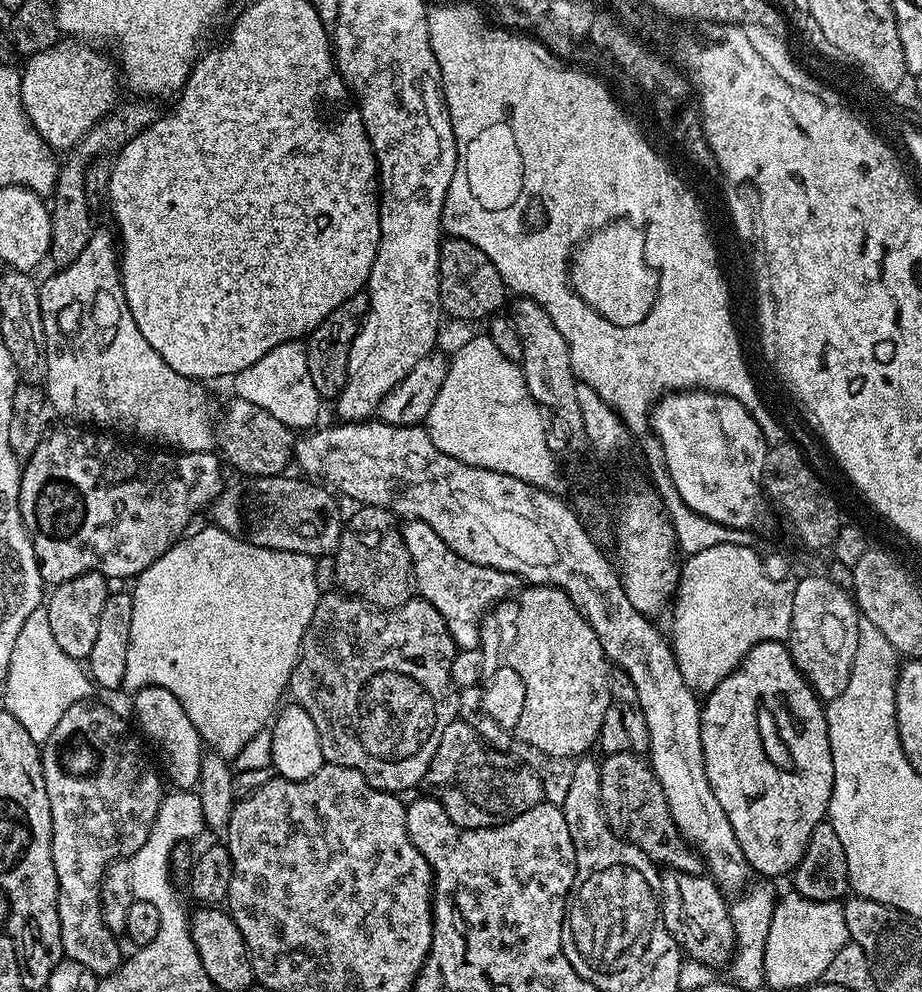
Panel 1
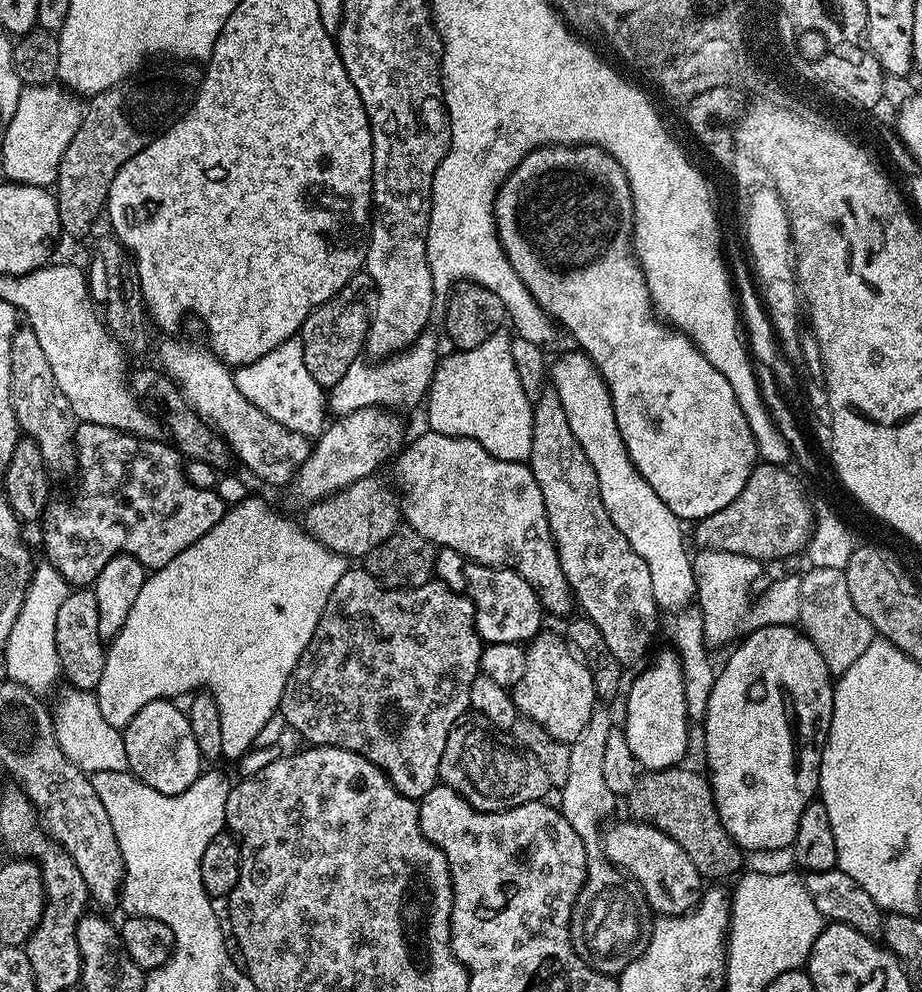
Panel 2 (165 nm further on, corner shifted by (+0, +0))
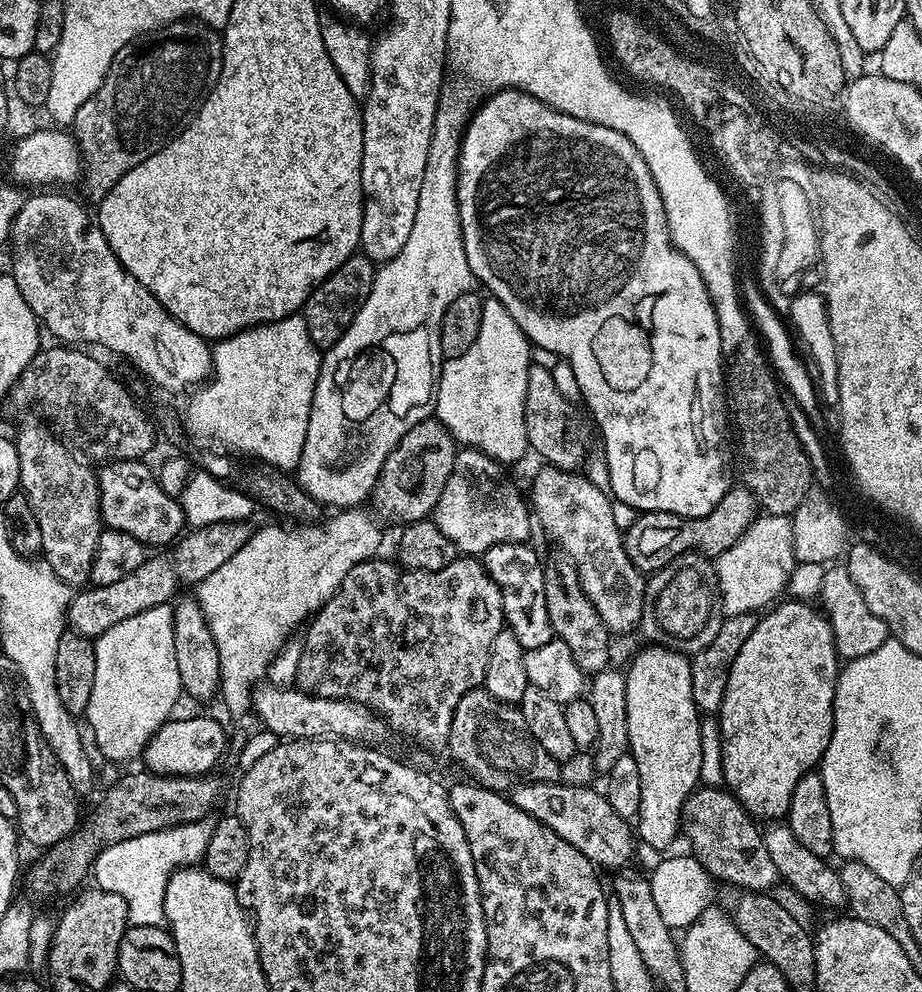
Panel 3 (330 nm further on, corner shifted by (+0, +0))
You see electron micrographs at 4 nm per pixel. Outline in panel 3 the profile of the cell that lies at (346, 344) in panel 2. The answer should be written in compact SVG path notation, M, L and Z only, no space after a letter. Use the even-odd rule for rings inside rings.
M357 254L351 256L346 262L342 262L334 274L330 274L321 284L317 284L308 296L302 309L302 315L310 338L315 342L316 347L321 350L327 350L342 338L344 331L354 322L362 302L370 294L370 286L374 275L374 262L368 256Z

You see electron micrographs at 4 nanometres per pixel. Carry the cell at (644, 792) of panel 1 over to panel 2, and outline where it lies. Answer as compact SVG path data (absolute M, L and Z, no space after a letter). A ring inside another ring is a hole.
M684 767L664 768L661 772L645 771L626 797L632 811L629 812L631 819L654 826L674 838L674 842L690 854L705 881L720 882L723 876L735 877L745 867L745 853L722 826L709 777L703 771L695 772Z

